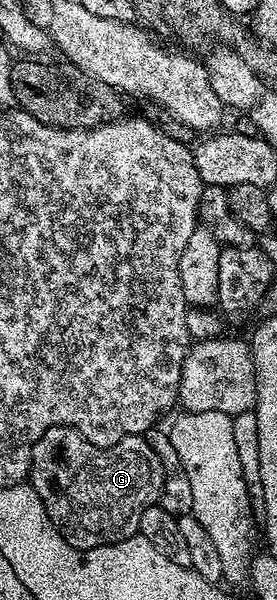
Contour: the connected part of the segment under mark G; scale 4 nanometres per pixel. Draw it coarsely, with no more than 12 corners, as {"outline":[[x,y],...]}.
{"outline":[[56,426],[28,484],[85,550],[135,537],[166,471],[142,436]]}

